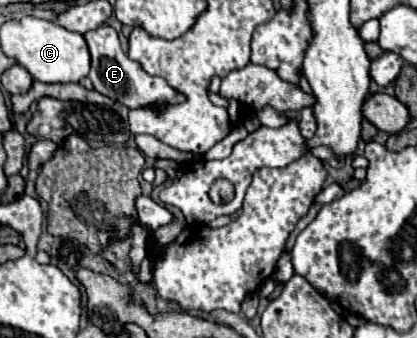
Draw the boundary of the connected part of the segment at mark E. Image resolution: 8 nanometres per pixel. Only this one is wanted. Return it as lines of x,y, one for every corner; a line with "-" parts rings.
100,26
96,30
90,30
84,34
84,40
88,44
90,56
92,56
92,68
90,68
90,80
94,84
94,90
124,104
128,110
136,108
160,108
166,104
180,104
184,102
184,94
172,88
166,78
162,76
152,76
148,74
138,62
130,60
122,48
120,40
114,28
110,26

